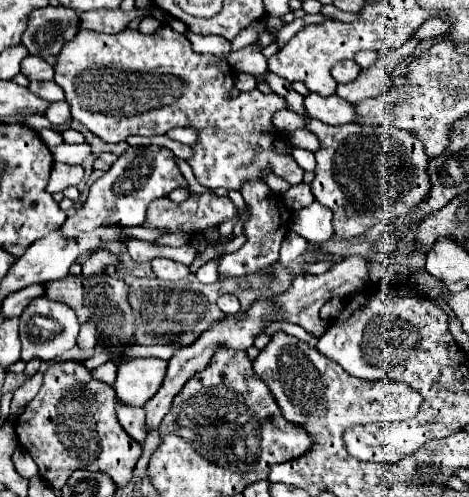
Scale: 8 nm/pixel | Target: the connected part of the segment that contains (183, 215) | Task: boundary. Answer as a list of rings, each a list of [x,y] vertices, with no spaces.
[[[190,193],[188,199],[182,203],[174,203],[170,197],[156,199],[154,203],[150,203],[146,213],[146,223],[142,223],[142,227],[164,229],[166,233],[186,233],[188,237],[202,237],[208,229],[214,229],[236,215],[238,215],[238,209],[230,201],[230,197],[218,197],[214,193],[202,193],[202,195]]]

